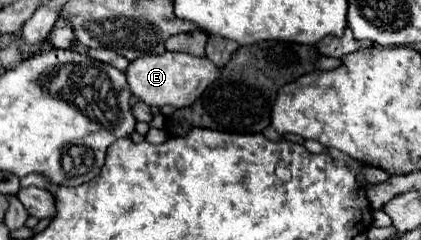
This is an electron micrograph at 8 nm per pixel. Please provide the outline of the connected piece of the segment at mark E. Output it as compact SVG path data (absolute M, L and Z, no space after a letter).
M164 53L164 55L144 55L132 61L126 69L128 87L142 103L150 107L188 107L192 105L204 89L220 77L220 69L206 57L192 57L188 53Z

